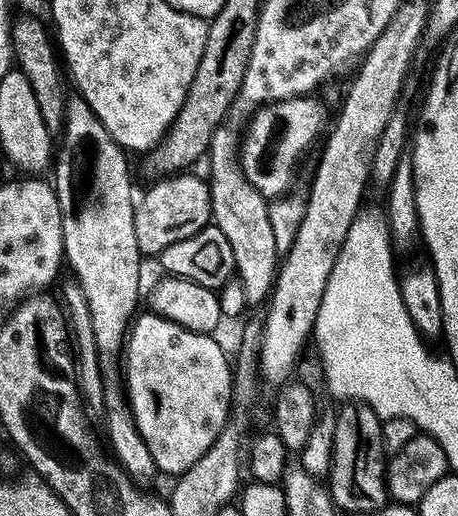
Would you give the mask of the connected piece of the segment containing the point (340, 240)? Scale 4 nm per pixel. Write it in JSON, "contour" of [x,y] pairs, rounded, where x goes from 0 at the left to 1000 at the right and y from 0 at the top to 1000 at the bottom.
{"contour":[[[873,31],[858,37],[856,48],[838,58],[836,72],[823,78],[793,114],[795,130],[751,202],[747,252],[729,283],[710,295],[694,345],[681,357],[677,380],[670,378],[668,426],[659,426],[659,442],[651,442],[651,465],[642,465],[642,481],[618,494],[603,533],[603,552],[583,595],[585,624],[574,626],[576,657],[568,661],[574,738],[596,740],[603,752],[618,750],[648,723],[659,702],[655,684],[683,653],[729,512],[738,512],[738,496],[764,457],[764,442],[790,413],[786,390],[808,362],[830,266],[860,221],[882,157],[902,134],[906,99],[880,97],[849,76],[871,66],[882,50],[880,39]]]}

